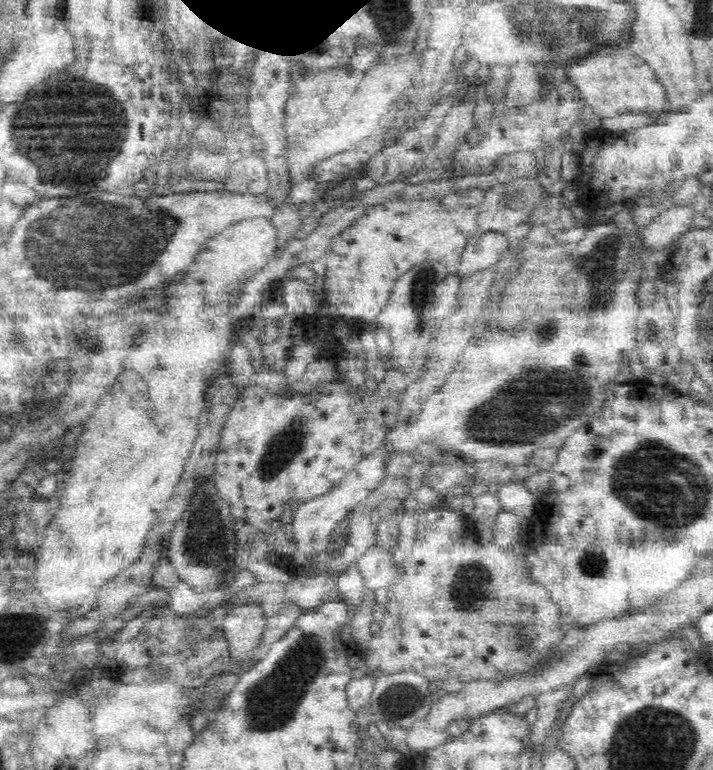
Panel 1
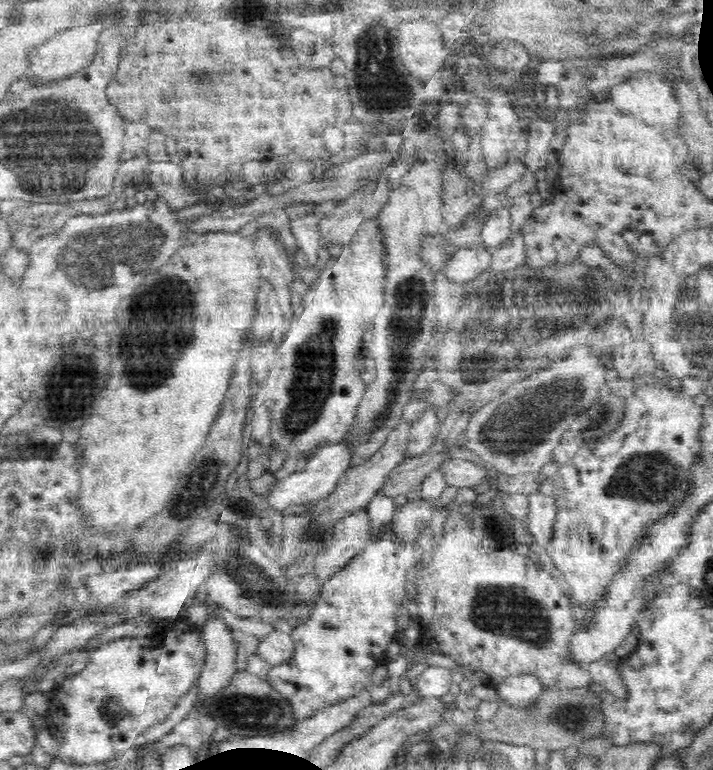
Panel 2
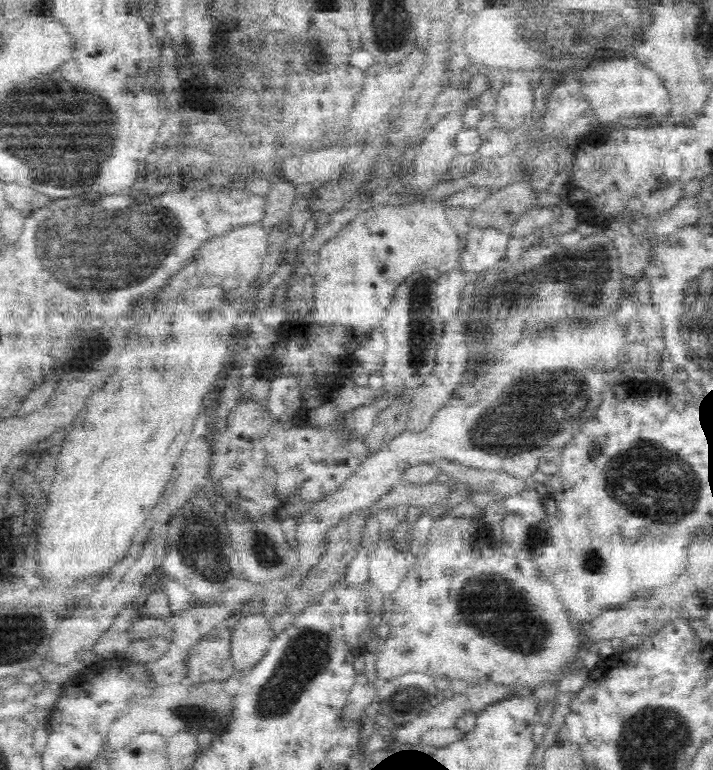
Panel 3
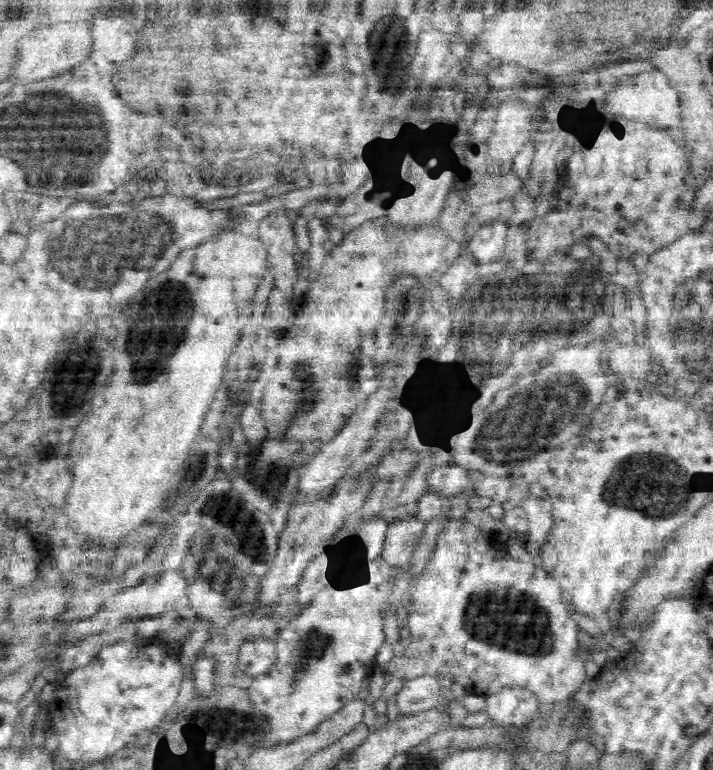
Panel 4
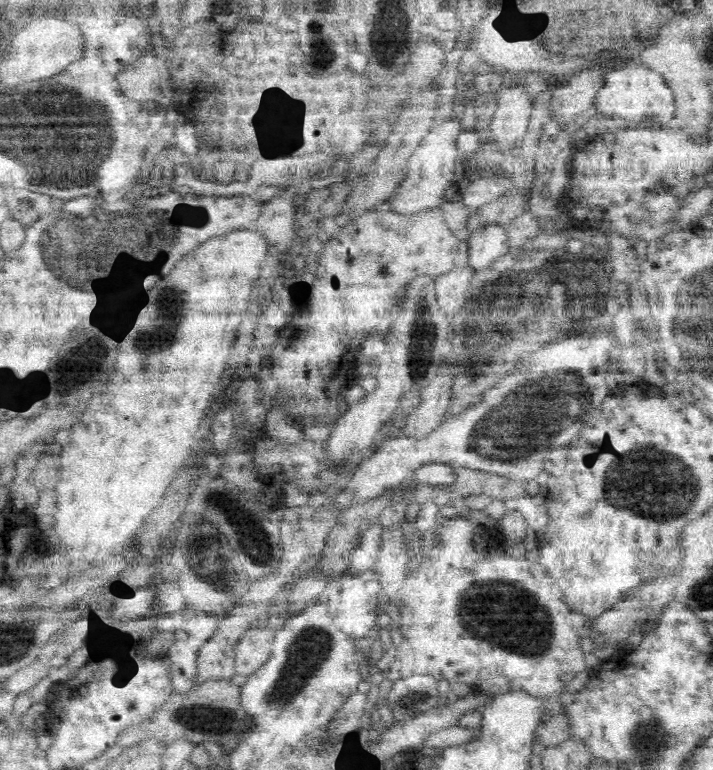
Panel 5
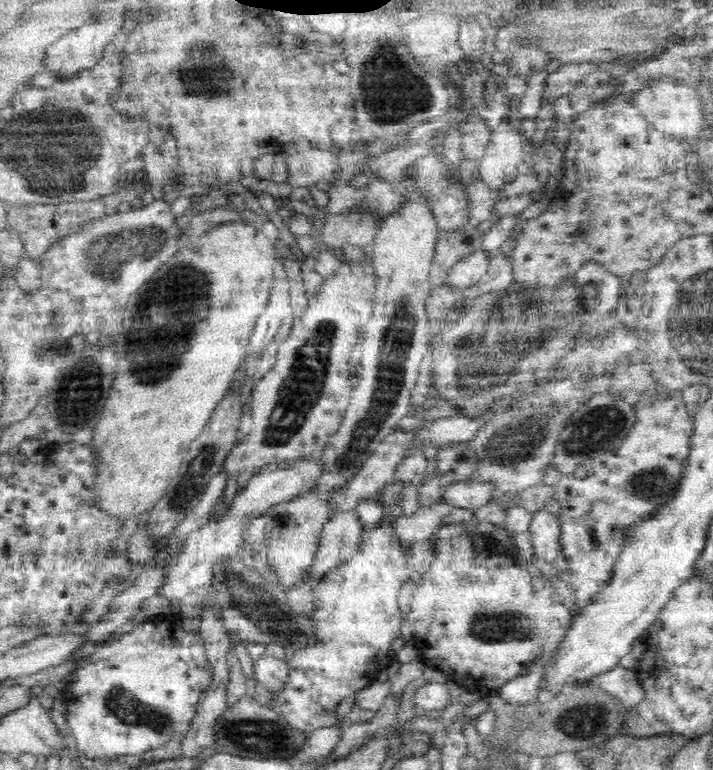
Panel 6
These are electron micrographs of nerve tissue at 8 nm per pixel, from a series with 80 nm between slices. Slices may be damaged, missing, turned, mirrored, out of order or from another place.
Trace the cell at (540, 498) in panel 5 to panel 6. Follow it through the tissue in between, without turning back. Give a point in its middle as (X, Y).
(544, 527)

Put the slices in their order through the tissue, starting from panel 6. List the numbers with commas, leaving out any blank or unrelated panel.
6, 2, 4, 5, 3, 1

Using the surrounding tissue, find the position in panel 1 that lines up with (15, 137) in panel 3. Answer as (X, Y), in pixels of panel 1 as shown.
(24, 140)

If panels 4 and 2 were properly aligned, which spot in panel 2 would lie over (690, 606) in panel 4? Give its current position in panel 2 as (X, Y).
(690, 602)

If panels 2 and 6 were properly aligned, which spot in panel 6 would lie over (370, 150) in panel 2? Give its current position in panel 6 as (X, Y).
(377, 147)

